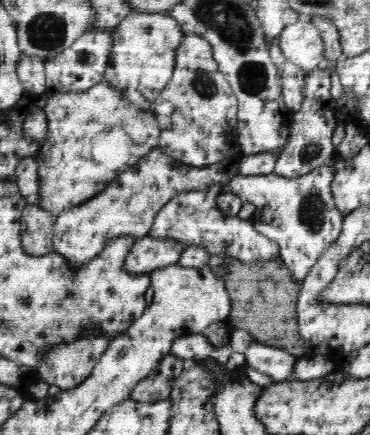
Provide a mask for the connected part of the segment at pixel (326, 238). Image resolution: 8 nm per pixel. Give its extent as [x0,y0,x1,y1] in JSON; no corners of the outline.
[228,164,344,283]

